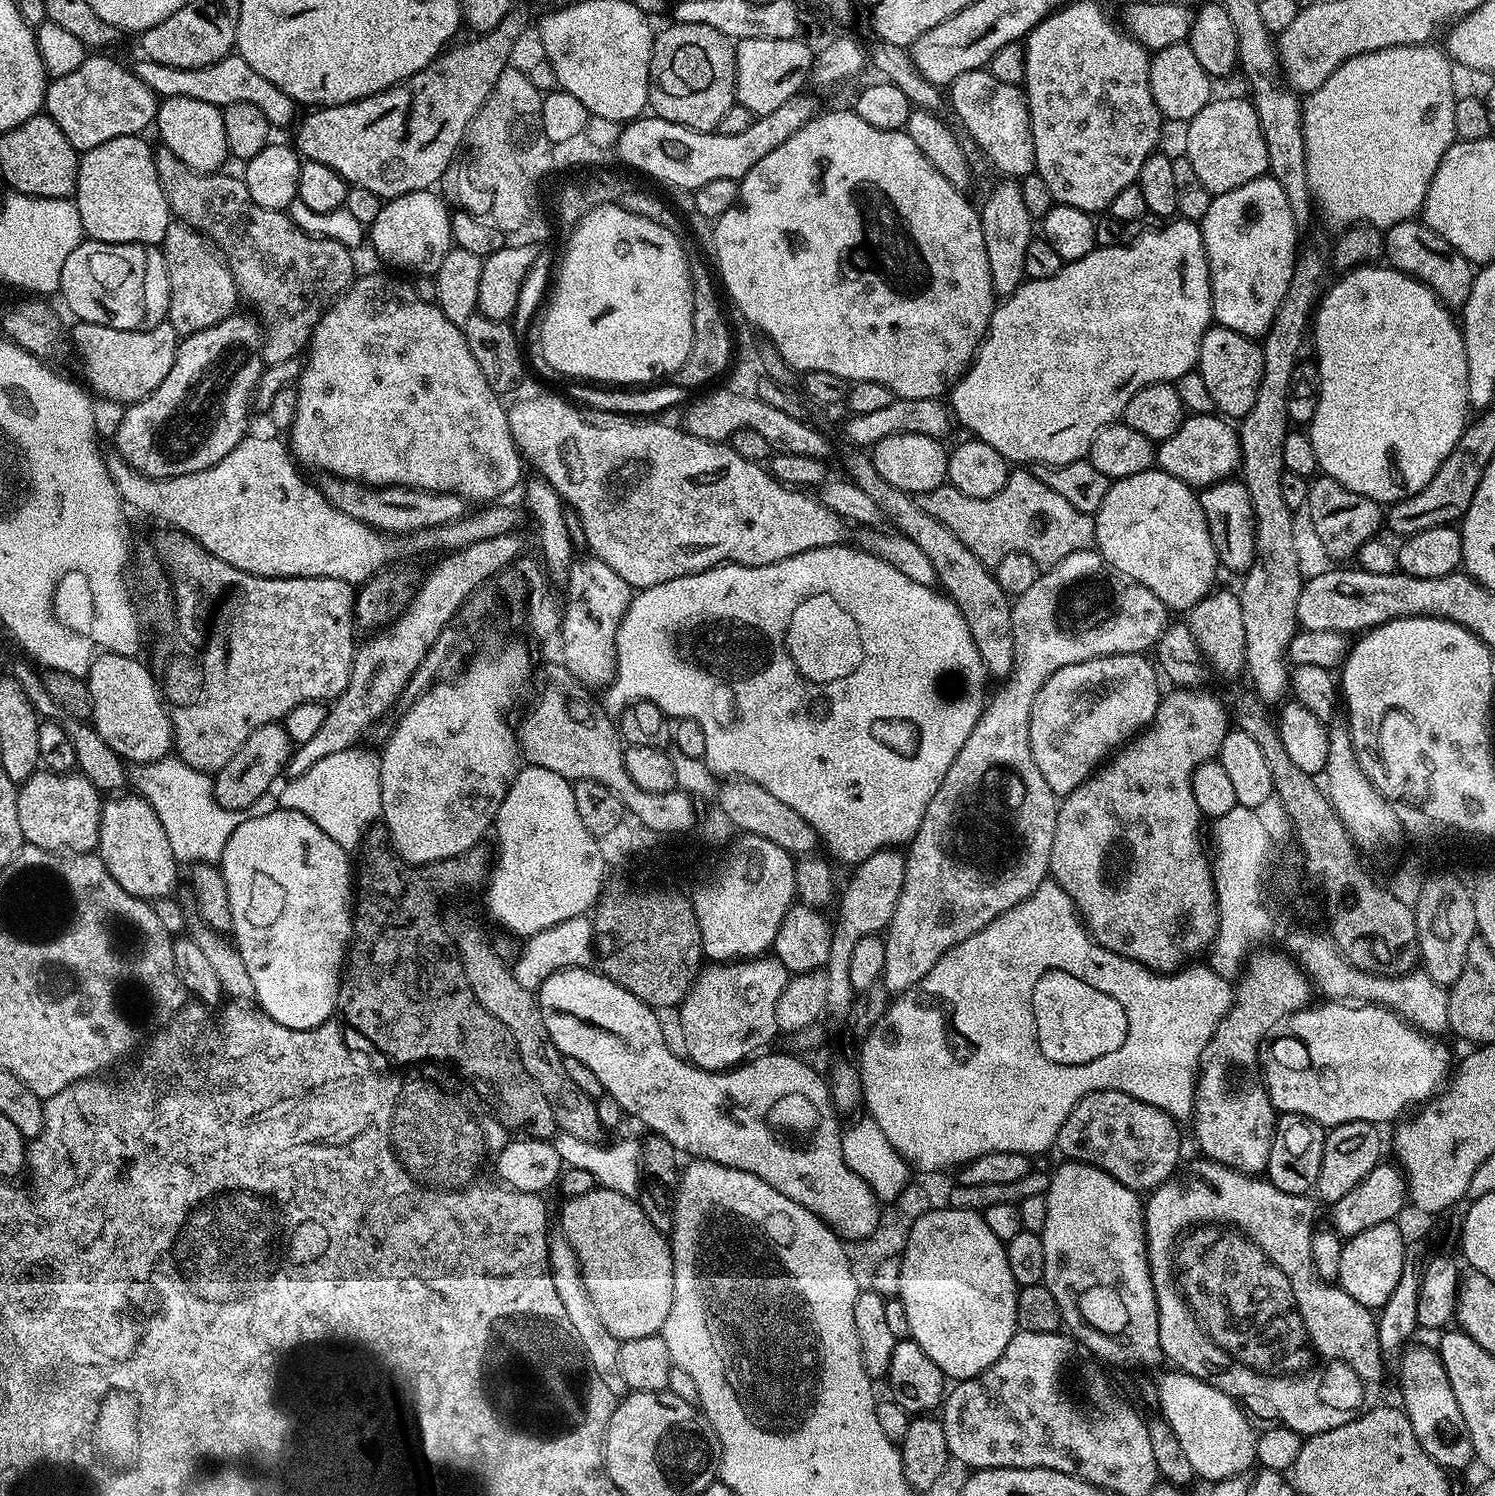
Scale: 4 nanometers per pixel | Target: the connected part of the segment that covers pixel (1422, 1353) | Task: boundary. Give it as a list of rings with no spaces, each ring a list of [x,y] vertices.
[[[1405,1347],[1399,1353],[1403,1410],[1422,1450],[1426,1450],[1434,1462],[1438,1462],[1445,1470],[1464,1468],[1474,1460],[1470,1430],[1466,1430],[1466,1418],[1462,1418],[1462,1410],[1458,1410],[1458,1398],[1454,1398],[1454,1390],[1450,1390],[1450,1378],[1446,1378],[1440,1353],[1435,1347],[1412,1347]]]

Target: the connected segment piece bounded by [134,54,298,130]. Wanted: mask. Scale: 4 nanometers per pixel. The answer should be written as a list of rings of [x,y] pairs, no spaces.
[[[230,54],[218,62],[214,62],[205,68],[195,68],[194,70],[182,70],[174,66],[162,66],[158,62],[144,58],[140,65],[135,65],[136,77],[150,90],[155,92],[157,97],[167,98],[169,96],[181,96],[182,98],[198,98],[198,102],[210,102],[215,108],[224,109],[230,102],[250,102],[266,114],[266,118],[273,126],[273,129],[288,128],[297,119],[296,111],[298,105],[295,100],[291,100],[274,82],[267,78],[262,78],[262,74],[254,74],[250,66],[239,54]]]

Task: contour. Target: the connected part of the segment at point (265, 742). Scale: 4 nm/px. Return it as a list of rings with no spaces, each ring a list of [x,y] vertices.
[[[283,723],[267,724],[254,730],[254,734],[250,734],[250,738],[242,742],[242,750],[238,750],[238,754],[234,754],[234,758],[230,758],[230,762],[226,762],[226,766],[215,773],[212,789],[216,801],[231,812],[247,810],[251,804],[258,802],[258,798],[269,792],[273,787],[272,783],[280,775],[285,775],[293,751],[292,739],[288,737]]]

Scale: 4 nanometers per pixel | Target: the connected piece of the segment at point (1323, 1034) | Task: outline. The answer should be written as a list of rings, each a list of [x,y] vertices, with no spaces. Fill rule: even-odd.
[[[1324,1002],[1321,1008],[1315,1008],[1315,1006],[1309,1006],[1304,1009],[1303,1012],[1295,1012],[1292,1014],[1296,1020],[1296,1032],[1298,1036],[1308,1044],[1310,1048],[1310,1054],[1312,1054],[1312,1060],[1316,1060],[1316,1066],[1312,1066],[1312,1082],[1316,1084],[1310,1084],[1310,1086],[1298,1086],[1298,1092],[1288,1092],[1288,1086],[1284,1088],[1267,1088],[1268,1097],[1272,1100],[1272,1107],[1276,1109],[1277,1113],[1283,1114],[1285,1112],[1293,1112],[1299,1116],[1305,1116],[1311,1120],[1316,1120],[1318,1123],[1325,1126],[1335,1126],[1342,1123],[1350,1122],[1364,1122],[1375,1124],[1377,1126],[1384,1126],[1387,1120],[1395,1121],[1400,1111],[1403,1110],[1407,1104],[1416,1104],[1420,1106],[1425,1103],[1441,1087],[1442,1081],[1449,1075],[1450,1064],[1448,1068],[1448,1048],[1444,1042],[1439,1042],[1437,1039],[1431,1038],[1425,1033],[1415,1029],[1407,1020],[1400,1019],[1395,1012],[1391,1012],[1389,1008],[1381,1008],[1378,1004],[1366,1004],[1363,1002]]]

